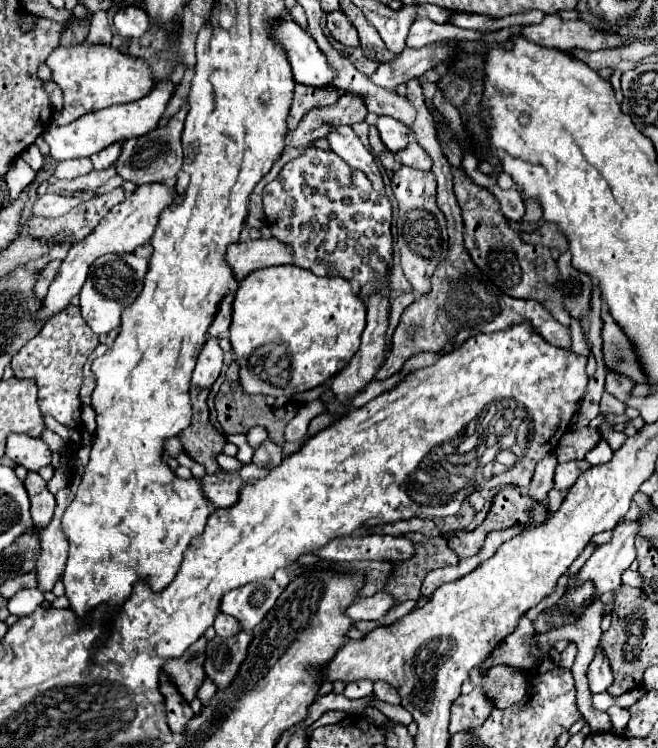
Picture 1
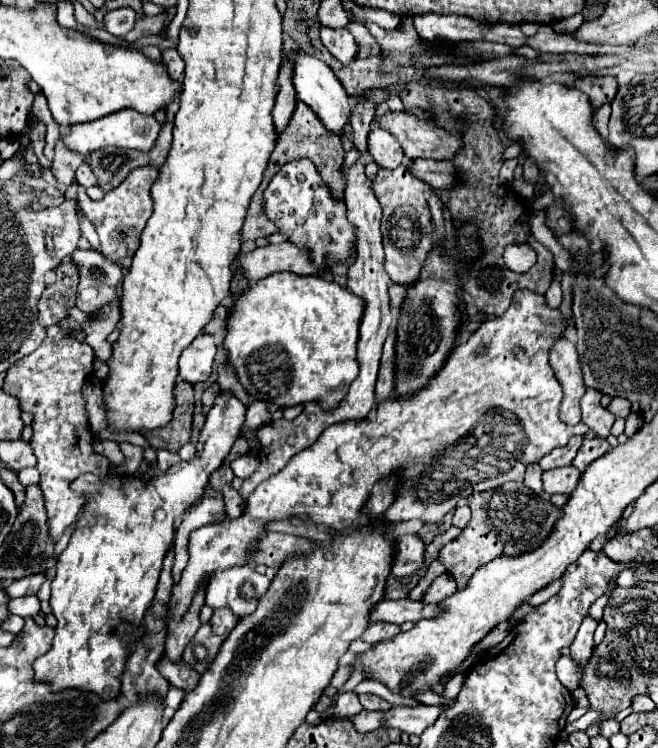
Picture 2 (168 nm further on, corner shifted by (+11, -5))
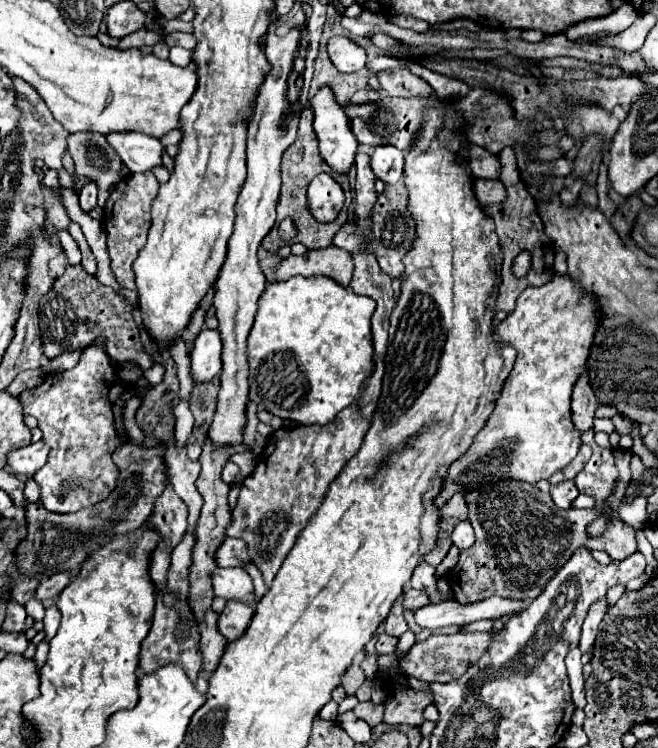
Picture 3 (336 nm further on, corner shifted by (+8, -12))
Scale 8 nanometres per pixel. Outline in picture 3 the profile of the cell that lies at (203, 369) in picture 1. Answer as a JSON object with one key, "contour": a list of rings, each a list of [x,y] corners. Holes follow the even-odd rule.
{"contour":[[[203,328],[191,350],[193,380],[209,382],[221,372],[221,334],[219,330]]]}

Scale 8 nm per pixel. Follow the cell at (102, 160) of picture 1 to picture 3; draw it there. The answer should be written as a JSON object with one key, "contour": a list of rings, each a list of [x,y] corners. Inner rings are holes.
{"contour":[[[87,182],[83,186],[83,190],[79,192],[79,206],[81,206],[81,210],[91,212],[95,208],[95,204],[97,204],[97,186],[93,182]]]}

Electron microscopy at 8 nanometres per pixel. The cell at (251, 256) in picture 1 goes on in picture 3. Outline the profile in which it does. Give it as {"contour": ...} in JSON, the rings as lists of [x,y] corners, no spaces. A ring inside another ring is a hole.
{"contour":[[[327,246],[323,250],[309,250],[303,256],[289,256],[277,270],[277,280],[293,276],[329,276],[341,286],[349,286],[353,278],[353,258],[347,250]]]}

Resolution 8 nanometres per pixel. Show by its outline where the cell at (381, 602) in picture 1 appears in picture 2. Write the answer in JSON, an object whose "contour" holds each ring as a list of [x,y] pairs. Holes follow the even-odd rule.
{"contour":[[[380,601],[370,609],[370,621],[390,621],[396,625],[402,625],[404,621],[420,621],[426,617],[432,617],[440,611],[440,605],[424,605],[420,601]]]}

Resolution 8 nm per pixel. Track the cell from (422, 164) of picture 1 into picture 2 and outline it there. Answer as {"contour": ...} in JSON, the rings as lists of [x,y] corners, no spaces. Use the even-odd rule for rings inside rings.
{"contour":[[[412,159],[412,163],[408,165],[408,171],[416,179],[432,185],[440,193],[448,191],[448,185],[452,185],[452,165],[448,165],[448,161]]]}

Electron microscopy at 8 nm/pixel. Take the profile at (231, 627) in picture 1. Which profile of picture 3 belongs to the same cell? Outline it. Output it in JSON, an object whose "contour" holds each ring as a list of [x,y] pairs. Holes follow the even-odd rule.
{"contour":[[[229,600],[225,610],[219,614],[217,628],[227,638],[227,642],[233,642],[245,634],[253,614],[255,614],[253,606],[237,602],[237,600]]]}

